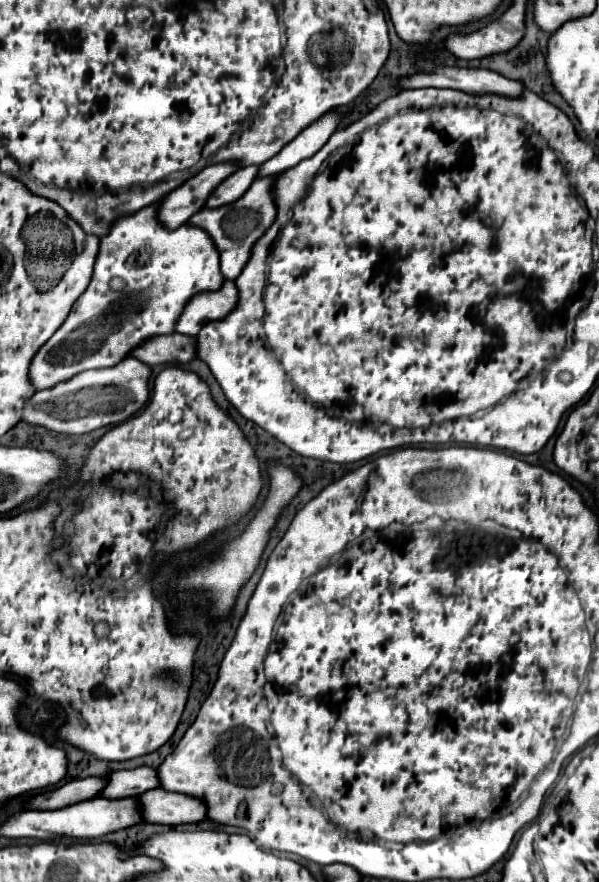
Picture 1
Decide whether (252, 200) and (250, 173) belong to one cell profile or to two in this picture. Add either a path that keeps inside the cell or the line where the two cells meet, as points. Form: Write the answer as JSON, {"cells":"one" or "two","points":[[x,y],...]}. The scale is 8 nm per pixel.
{"cells":"two","points":[[204,207],[211,209],[219,208],[220,206],[235,202],[246,193],[246,190],[250,188],[252,182],[257,178]]}

